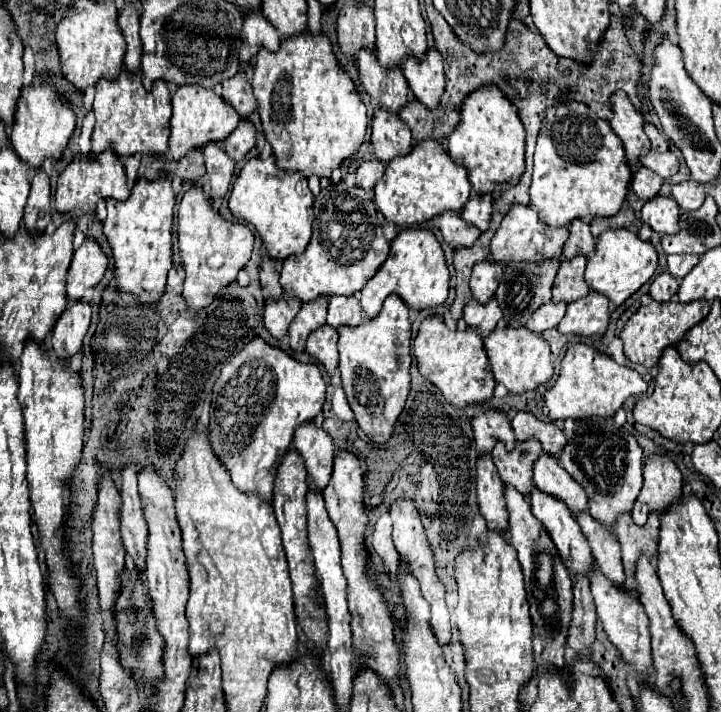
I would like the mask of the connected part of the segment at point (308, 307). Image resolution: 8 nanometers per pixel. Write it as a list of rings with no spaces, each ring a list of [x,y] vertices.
[[[317,296],[311,302],[303,302],[301,310],[297,312],[297,316],[293,318],[293,322],[289,324],[289,344],[295,352],[301,352],[307,340],[307,334],[311,330],[315,330],[315,326],[323,326],[325,324],[325,314],[327,314],[327,296]]]

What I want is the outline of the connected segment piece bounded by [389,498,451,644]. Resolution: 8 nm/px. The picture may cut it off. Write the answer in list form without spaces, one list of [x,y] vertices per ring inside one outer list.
[[[397,498],[389,512],[391,512],[391,518],[393,518],[393,544],[395,544],[397,552],[401,554],[401,558],[407,560],[411,574],[419,580],[423,598],[431,604],[431,620],[429,620],[431,628],[433,628],[433,632],[435,632],[435,636],[441,644],[449,644],[449,640],[451,640],[451,620],[449,620],[449,610],[445,606],[445,588],[443,588],[443,584],[439,582],[439,578],[435,574],[433,552],[431,552],[429,542],[425,538],[417,506],[411,498]]]

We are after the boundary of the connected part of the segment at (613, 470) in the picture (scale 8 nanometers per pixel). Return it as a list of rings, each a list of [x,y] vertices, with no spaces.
[[[579,418],[575,422],[573,438],[559,454],[559,462],[585,488],[593,518],[611,526],[619,514],[631,512],[643,486],[643,450],[637,444],[637,438],[625,428],[617,426],[613,418]]]

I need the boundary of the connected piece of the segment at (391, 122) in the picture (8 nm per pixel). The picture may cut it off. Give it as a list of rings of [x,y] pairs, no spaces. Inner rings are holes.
[[[385,106],[377,108],[371,120],[371,142],[375,148],[375,158],[389,162],[391,158],[409,152],[413,144],[411,130],[399,114],[393,114]]]

